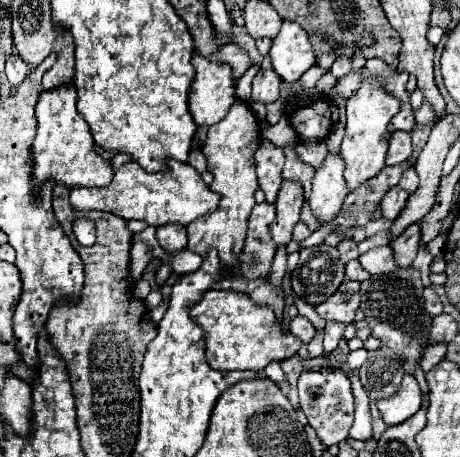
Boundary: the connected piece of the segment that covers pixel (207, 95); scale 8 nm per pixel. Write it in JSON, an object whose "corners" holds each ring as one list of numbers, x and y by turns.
{"corners":[[194,54,192,66,196,68,196,78,190,88,190,98,188,98,190,112,198,126,212,126,220,122,228,114,232,104,236,102,236,80,228,64,214,64,210,60,204,60,200,54]]}

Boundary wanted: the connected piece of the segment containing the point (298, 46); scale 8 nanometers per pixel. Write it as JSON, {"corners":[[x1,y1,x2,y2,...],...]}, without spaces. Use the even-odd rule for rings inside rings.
{"corners":[[282,22,280,32,272,38,270,58,276,74,286,82,296,82,312,64,312,44,300,24]]}

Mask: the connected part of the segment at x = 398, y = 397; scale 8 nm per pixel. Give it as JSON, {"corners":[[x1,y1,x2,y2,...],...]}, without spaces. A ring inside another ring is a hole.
{"corners":[[406,372,398,392,388,400,380,400,378,410,380,410,386,426,394,426,394,424,400,424,400,422,408,420,410,416,414,416,416,410,420,408,420,402,422,402,420,386,418,386,416,378]]}

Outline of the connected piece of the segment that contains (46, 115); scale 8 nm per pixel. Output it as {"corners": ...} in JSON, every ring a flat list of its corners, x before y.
{"corners":[[66,84,50,92,42,92,36,104,36,118,38,118,38,132,32,144,32,154,34,154,32,184,36,198,44,182,64,184,68,188,76,188,76,186,100,188,110,184,114,170,110,168,110,162,104,160,94,150,90,128,76,108,74,84]]}

